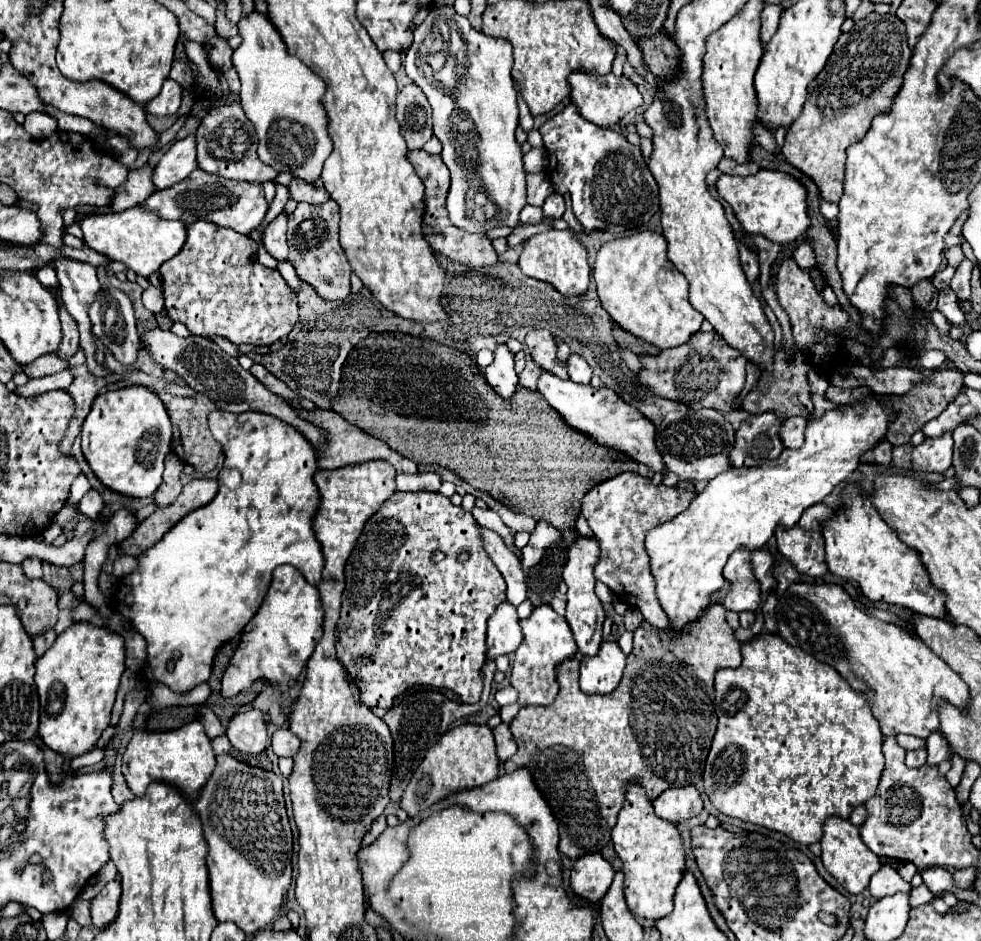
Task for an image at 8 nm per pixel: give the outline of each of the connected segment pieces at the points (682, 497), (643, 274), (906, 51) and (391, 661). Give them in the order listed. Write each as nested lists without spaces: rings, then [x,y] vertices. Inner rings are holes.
[[[621,473],[595,485],[581,501],[581,515],[587,519],[595,539],[599,541],[599,561],[595,565],[595,579],[603,581],[619,601],[635,607],[643,617],[657,627],[667,631],[669,625],[663,619],[661,607],[657,607],[653,591],[653,575],[649,573],[649,559],[645,553],[645,533],[661,523],[667,523],[677,513],[685,511],[695,497],[695,487],[683,481],[677,489],[665,485],[651,485],[649,479],[633,473]]]
[[[641,231],[605,243],[595,257],[593,281],[609,317],[621,329],[659,349],[687,343],[703,323],[701,313],[693,311],[689,305],[689,283],[673,269],[673,265],[669,265],[667,241],[659,233]]]
[[[893,15],[877,17],[877,21],[867,23],[867,27],[865,27],[865,19],[861,19],[853,25],[849,33],[843,33],[839,37],[825,69],[817,77],[817,83],[819,83],[817,89],[813,89],[813,93],[807,97],[803,113],[789,127],[785,135],[785,145],[781,149],[787,163],[791,163],[809,179],[815,181],[823,201],[839,203],[843,195],[843,173],[845,173],[845,159],[847,159],[845,151],[849,145],[865,137],[877,113],[891,111],[893,99],[903,85],[903,75],[909,67],[909,59],[911,59],[911,49],[907,47],[907,41],[905,41],[905,25],[899,17],[893,17]]]
[[[395,491],[365,523],[345,563],[345,591],[335,639],[337,659],[357,685],[361,701],[371,709],[391,709],[393,699],[413,686],[449,689],[457,693],[463,703],[477,703],[483,689],[481,667],[487,659],[487,619],[501,601],[505,601],[505,581],[483,549],[481,527],[475,527],[475,517],[451,505],[451,501],[439,493]],[[435,549],[445,553],[441,563],[431,561]],[[461,549],[471,553],[471,559],[465,563],[457,561]]]

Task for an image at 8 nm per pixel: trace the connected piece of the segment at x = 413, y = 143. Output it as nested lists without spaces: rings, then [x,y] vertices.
[[[413,83],[403,87],[397,95],[397,121],[411,151],[423,149],[423,145],[433,137],[431,105]]]

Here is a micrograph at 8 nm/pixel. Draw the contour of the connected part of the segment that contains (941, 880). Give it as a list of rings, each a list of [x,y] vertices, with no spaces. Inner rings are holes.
[[[943,867],[925,869],[925,871],[921,871],[921,877],[923,877],[923,883],[927,885],[927,889],[931,893],[939,893],[939,891],[945,891],[945,889],[955,887],[951,873],[947,869],[943,869]]]

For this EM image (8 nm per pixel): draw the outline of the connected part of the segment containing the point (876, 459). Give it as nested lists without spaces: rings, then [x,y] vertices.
[[[881,441],[877,447],[869,449],[861,457],[861,463],[873,463],[873,465],[889,467],[891,465],[891,445],[889,445],[889,441]]]

